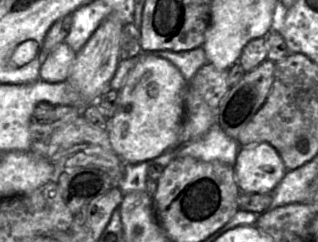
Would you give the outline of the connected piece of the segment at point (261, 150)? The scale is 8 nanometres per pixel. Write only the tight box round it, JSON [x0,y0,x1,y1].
[234,142,287,193]

